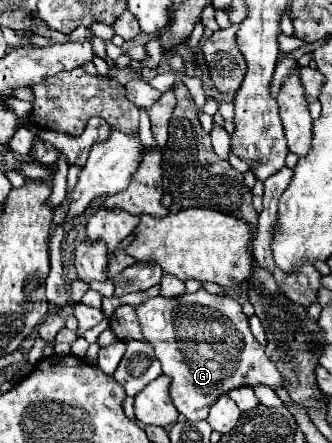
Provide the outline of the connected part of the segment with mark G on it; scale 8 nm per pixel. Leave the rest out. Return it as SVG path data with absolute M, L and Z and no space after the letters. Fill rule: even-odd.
M205 289L167 299L157 295L137 305L135 311L143 337L153 343L163 373L171 377L171 401L185 419L205 419L211 405L237 387L283 387L275 363L265 355L265 345L255 341L241 305L231 295L213 295Z

